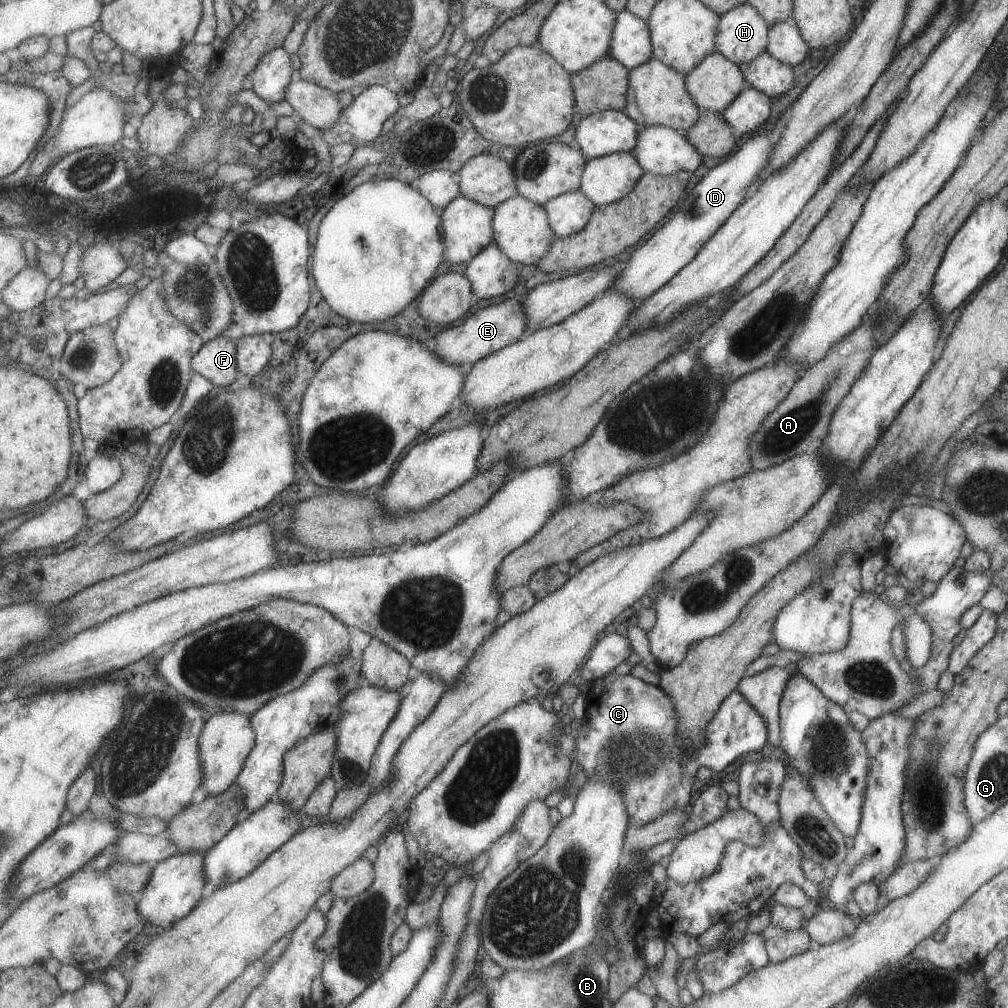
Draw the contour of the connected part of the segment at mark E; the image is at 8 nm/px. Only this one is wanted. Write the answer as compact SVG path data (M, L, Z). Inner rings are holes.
M505 302L481 309L456 327L448 326L437 332L434 338L437 342L433 353L449 364L470 368L481 359L499 352L507 345L515 343L521 334L527 330L528 318L522 309L522 302ZM513 306L513 311L511 311Z

